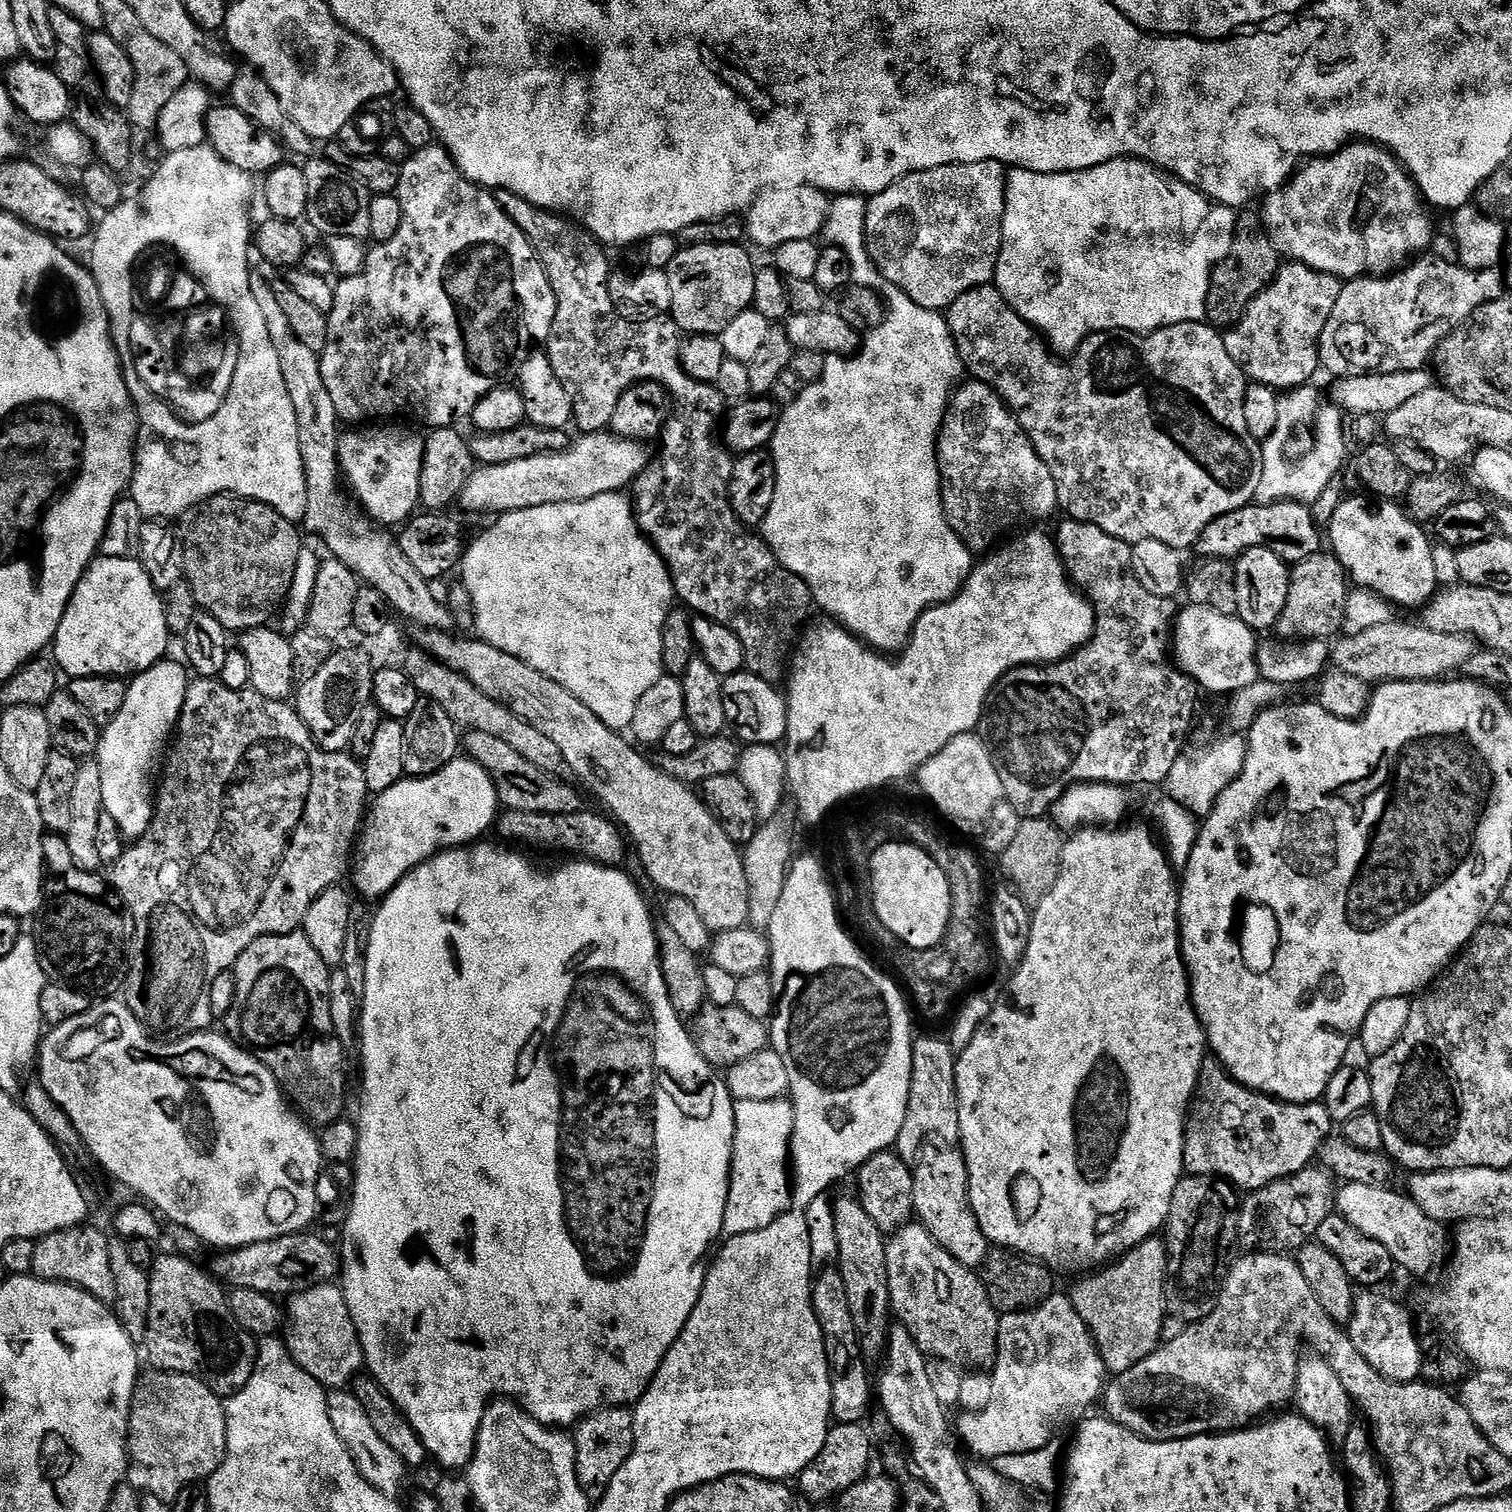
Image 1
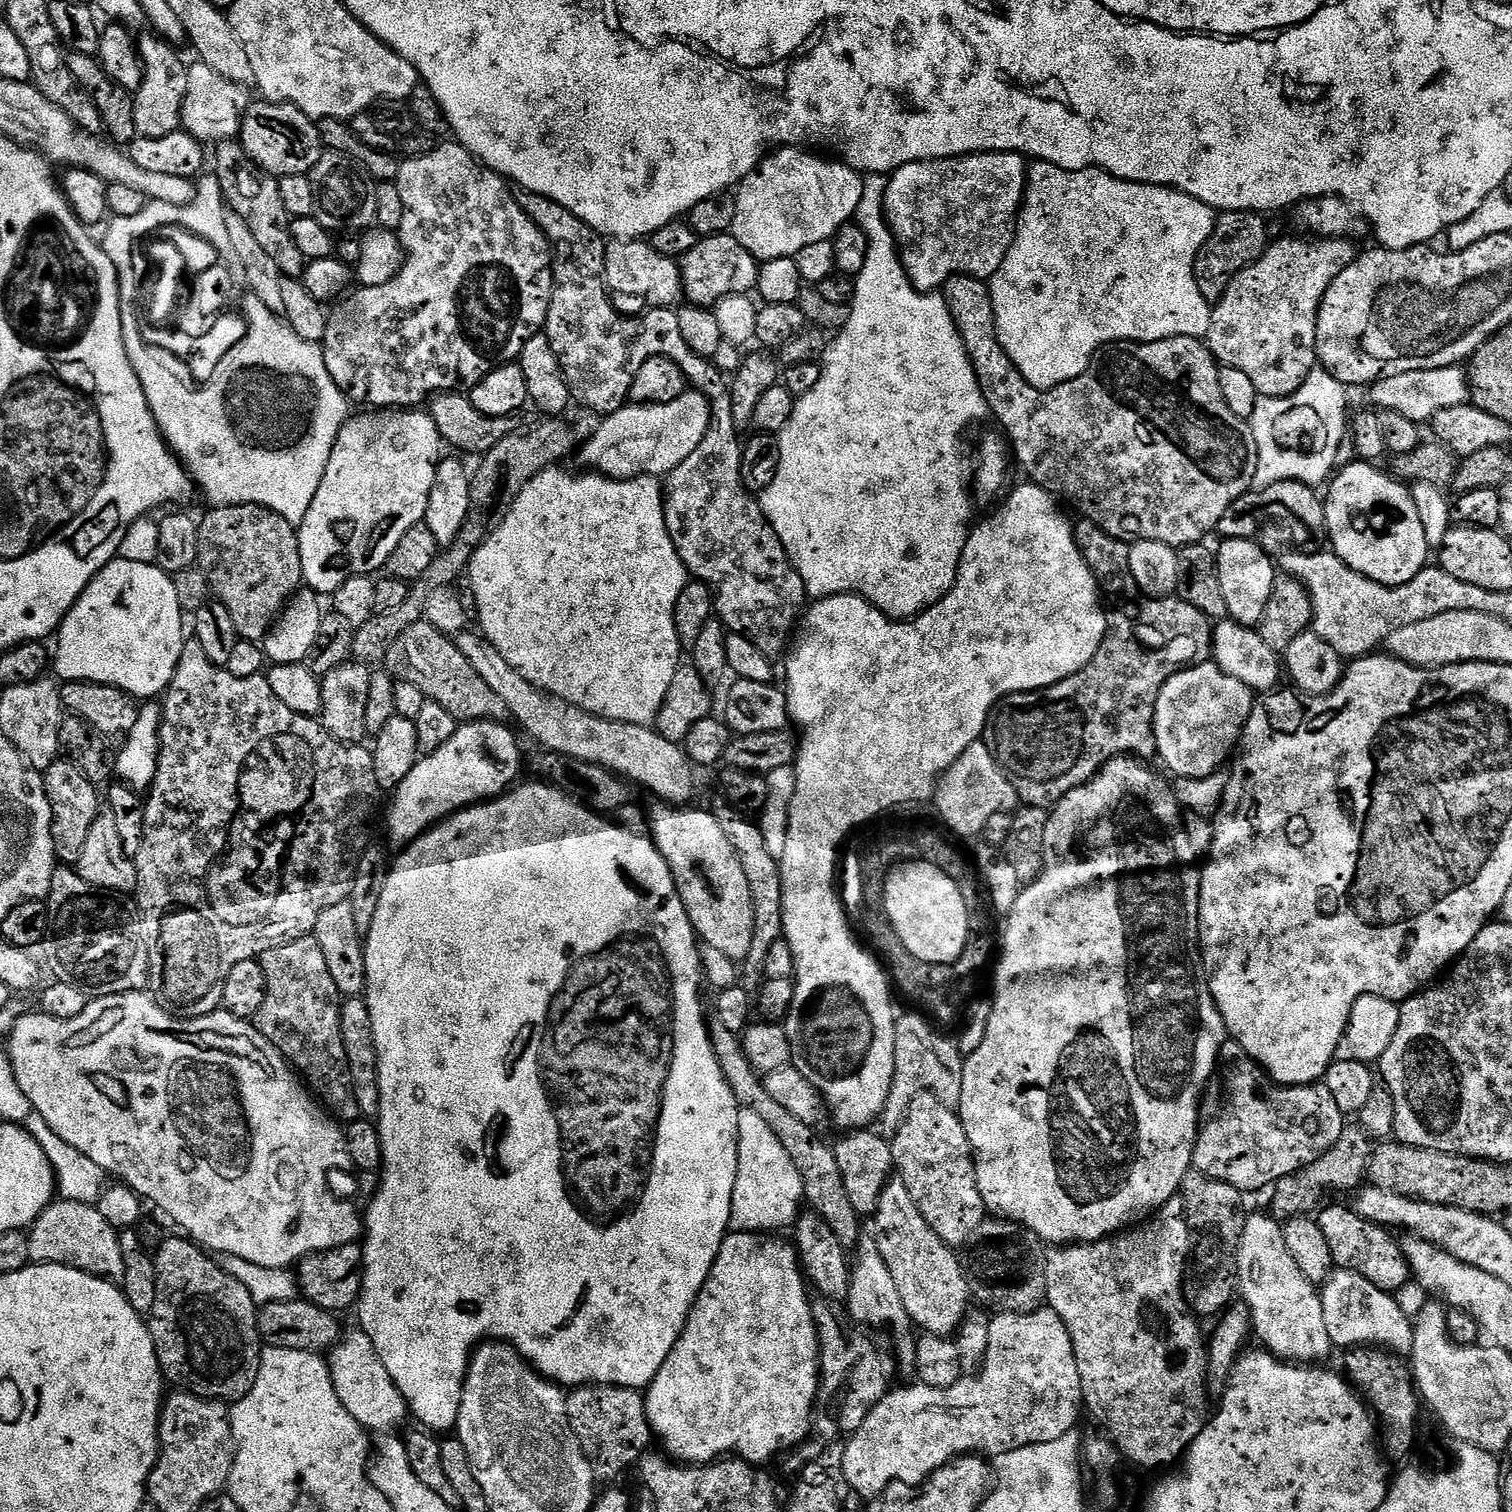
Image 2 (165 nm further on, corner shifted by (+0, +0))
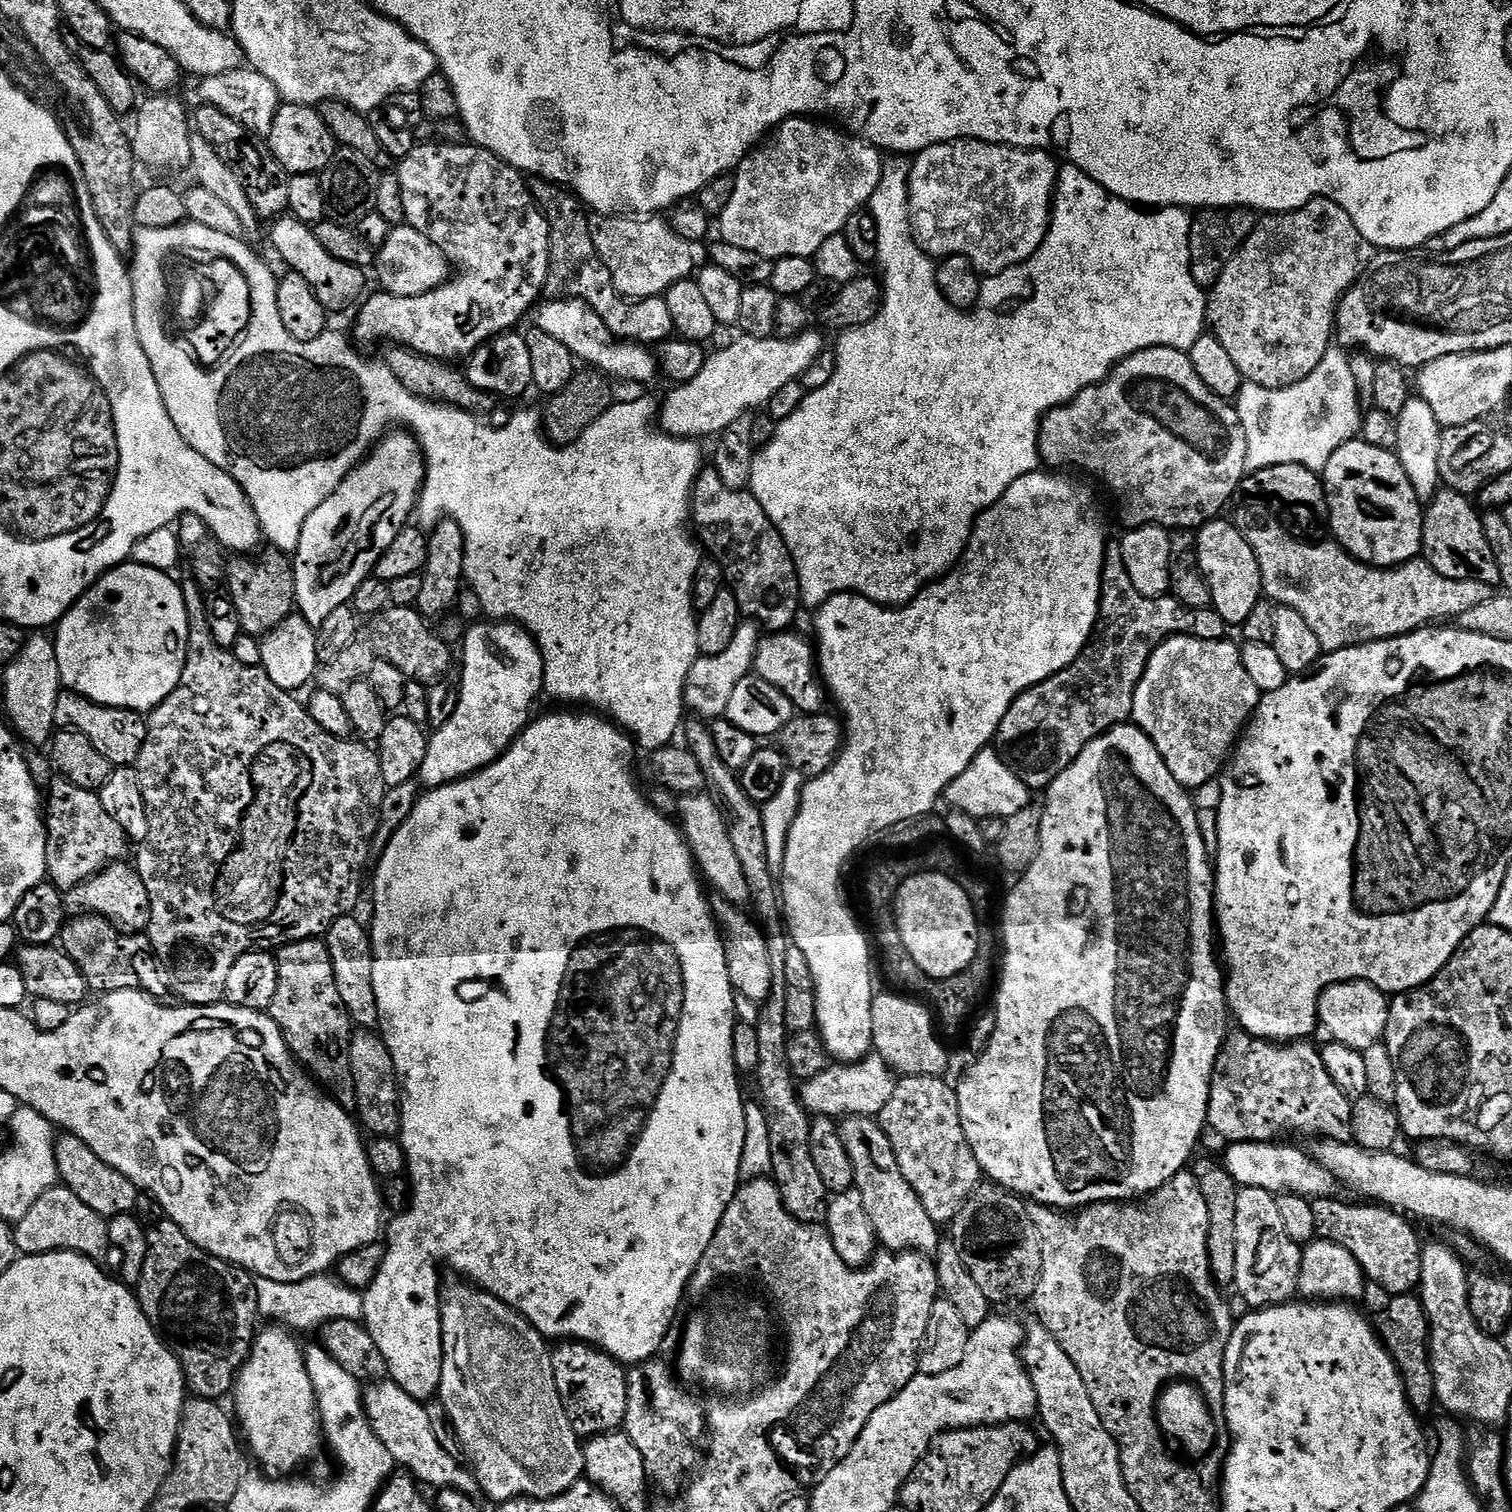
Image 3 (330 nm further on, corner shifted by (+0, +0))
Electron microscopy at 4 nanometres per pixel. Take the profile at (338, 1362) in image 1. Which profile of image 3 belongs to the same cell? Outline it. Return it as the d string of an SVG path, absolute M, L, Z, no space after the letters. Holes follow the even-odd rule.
M372 1382L363 1389L364 1412L368 1416L368 1425L378 1434L382 1446L390 1450L393 1461L409 1473L425 1487L433 1489L454 1488L471 1496L479 1493L479 1484L475 1473L469 1467L463 1466L443 1448L435 1430L434 1424L421 1401L416 1400L402 1386L391 1382Z

